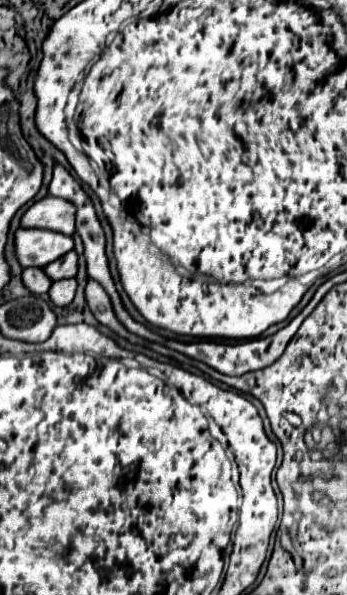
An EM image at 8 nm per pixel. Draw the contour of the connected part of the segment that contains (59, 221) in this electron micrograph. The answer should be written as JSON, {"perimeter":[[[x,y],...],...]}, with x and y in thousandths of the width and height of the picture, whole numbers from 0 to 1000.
{"perimeter":[[[127,331],[104,338],[58,368],[58,382],[75,385],[144,385],[184,395],[213,392],[213,348],[167,331]]]}

